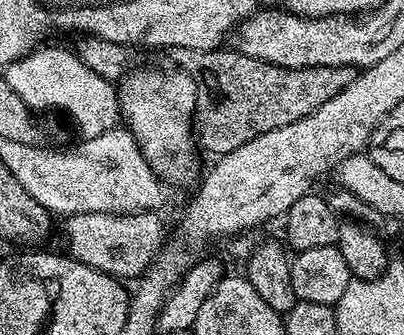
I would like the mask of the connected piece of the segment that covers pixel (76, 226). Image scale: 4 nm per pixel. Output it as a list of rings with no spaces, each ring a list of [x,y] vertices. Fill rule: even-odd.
[[[157,212],[70,214],[64,219],[68,257],[87,264],[93,270],[110,274],[113,278],[136,280],[156,261],[166,245],[165,222],[160,218],[161,216]]]

